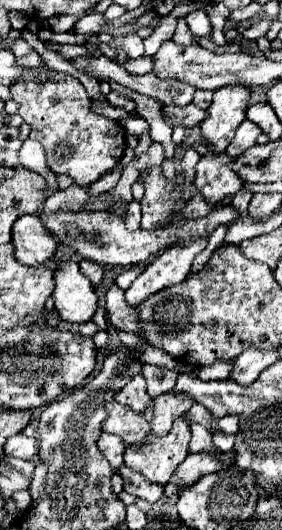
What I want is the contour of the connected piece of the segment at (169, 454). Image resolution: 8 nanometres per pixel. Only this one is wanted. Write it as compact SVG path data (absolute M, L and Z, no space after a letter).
M178 418L166 436L128 446L124 462L126 466L142 472L150 482L166 486L178 464L188 456L188 442L190 426L184 418Z

